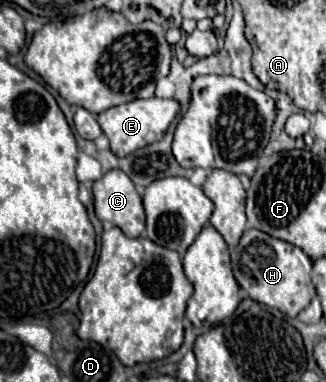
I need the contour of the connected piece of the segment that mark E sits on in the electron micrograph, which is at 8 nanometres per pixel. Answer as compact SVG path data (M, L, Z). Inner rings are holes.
M152 96L148 100L132 100L122 106L108 108L106 112L100 114L100 128L110 140L110 148L116 156L128 156L138 148L150 146L166 134L170 122L176 118L180 110L180 102L176 98L158 98Z

